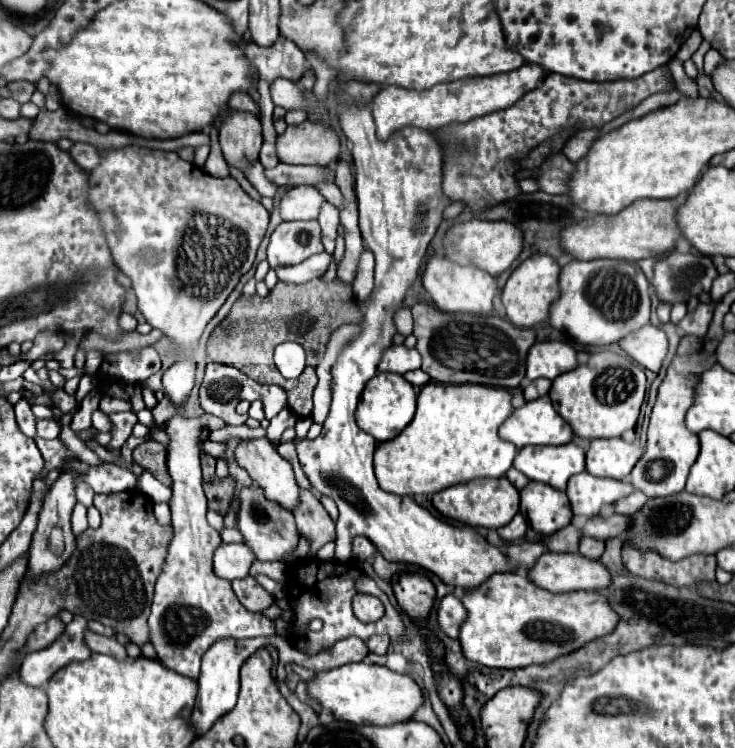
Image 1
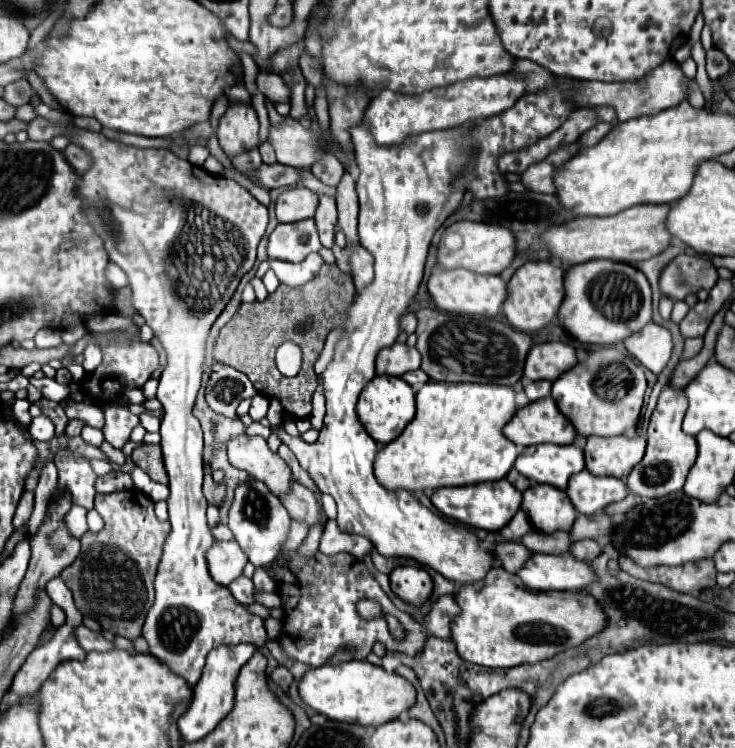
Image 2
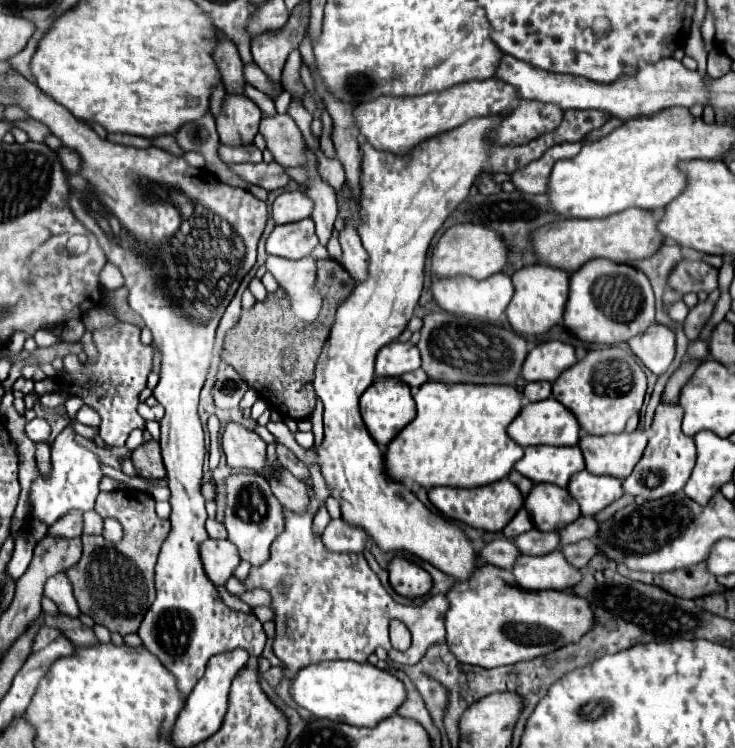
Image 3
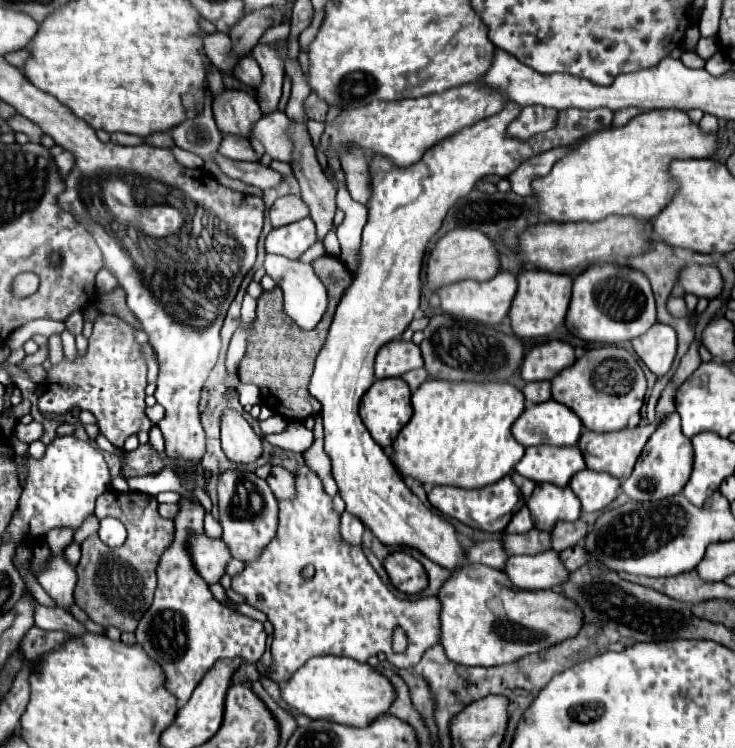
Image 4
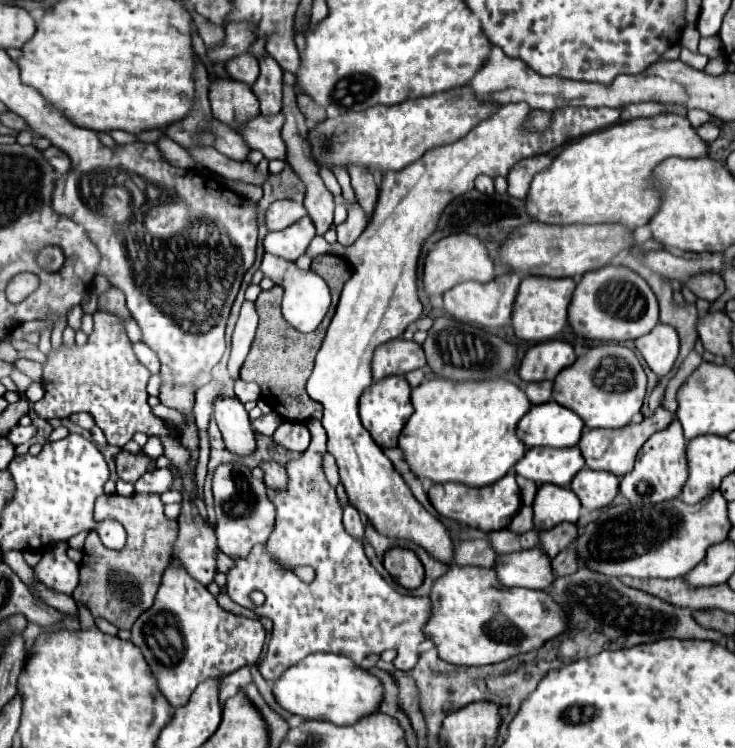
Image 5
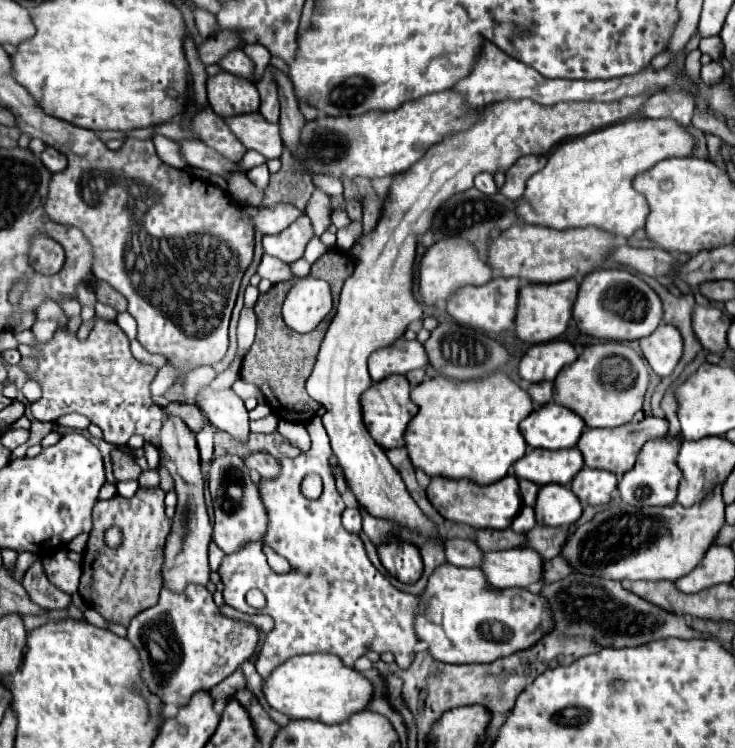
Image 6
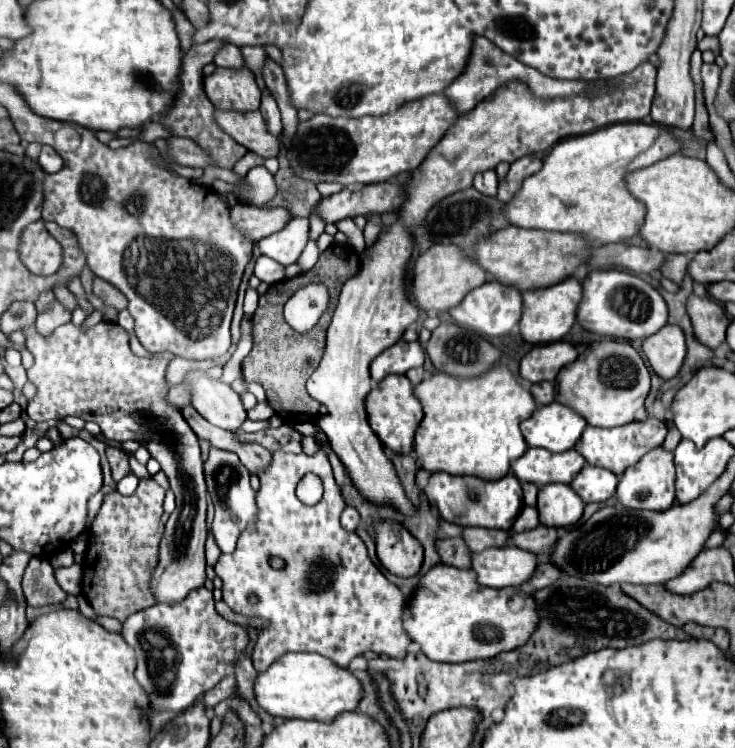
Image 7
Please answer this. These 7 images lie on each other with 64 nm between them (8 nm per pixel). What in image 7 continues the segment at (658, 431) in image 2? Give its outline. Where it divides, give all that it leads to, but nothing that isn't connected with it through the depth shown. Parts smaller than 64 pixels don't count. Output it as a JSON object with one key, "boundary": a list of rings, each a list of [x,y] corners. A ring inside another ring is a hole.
{"boundary":[[[662,446],[652,448],[646,452],[638,464],[628,468],[620,482],[618,482],[618,500],[626,508],[640,508],[640,510],[668,510],[674,504],[674,482],[676,482],[676,470],[674,470],[674,452],[666,452]]]}

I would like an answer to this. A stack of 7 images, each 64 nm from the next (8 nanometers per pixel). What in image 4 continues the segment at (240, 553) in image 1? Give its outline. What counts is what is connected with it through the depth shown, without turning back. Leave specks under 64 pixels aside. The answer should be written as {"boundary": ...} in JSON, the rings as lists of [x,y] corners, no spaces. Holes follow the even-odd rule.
{"boundary":[[[206,534],[190,538],[190,554],[200,576],[208,584],[220,582],[220,578],[226,574],[228,562],[232,560],[232,554],[222,540],[208,538]]]}

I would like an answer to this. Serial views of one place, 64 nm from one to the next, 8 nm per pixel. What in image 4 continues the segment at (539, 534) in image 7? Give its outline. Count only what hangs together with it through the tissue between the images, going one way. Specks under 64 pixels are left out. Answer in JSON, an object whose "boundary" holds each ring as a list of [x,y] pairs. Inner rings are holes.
{"boundary":[[[578,518],[576,522],[556,524],[556,528],[552,530],[552,548],[556,552],[562,552],[568,546],[576,546],[586,538],[588,532],[590,532],[590,526],[582,518]]]}

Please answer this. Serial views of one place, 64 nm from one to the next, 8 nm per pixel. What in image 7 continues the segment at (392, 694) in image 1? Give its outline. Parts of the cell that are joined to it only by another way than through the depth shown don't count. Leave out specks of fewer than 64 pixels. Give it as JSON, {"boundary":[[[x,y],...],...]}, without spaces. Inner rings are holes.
{"boundary":[[[290,652],[282,660],[276,660],[264,674],[256,678],[258,704],[278,718],[302,718],[332,722],[342,712],[356,710],[362,700],[362,682],[340,668],[330,658],[320,654]]]}

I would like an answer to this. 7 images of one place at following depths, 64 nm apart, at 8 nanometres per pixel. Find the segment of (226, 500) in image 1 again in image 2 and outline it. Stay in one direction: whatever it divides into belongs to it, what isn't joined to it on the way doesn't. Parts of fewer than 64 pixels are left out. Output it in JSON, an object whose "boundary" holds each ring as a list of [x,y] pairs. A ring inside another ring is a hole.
{"boundary":[[[204,464],[204,496],[206,496],[208,504],[218,506],[218,508],[222,506],[222,502],[226,498],[226,484],[212,480],[210,464]]]}

